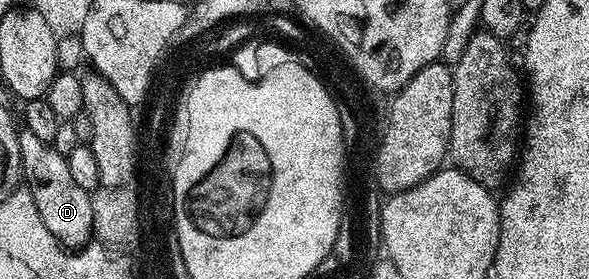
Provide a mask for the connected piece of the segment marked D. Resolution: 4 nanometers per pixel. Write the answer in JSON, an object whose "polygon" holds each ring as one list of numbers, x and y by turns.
{"polygon":[[19,128,18,142,22,156,22,177,25,188,30,190,36,203,36,211,40,211,40,219,44,219,44,227,52,231,52,235,67,250,78,251,91,244,94,234,92,213,93,199,91,194,72,179,72,171,68,171,66,155,56,151,51,142,36,139,32,131]]}

